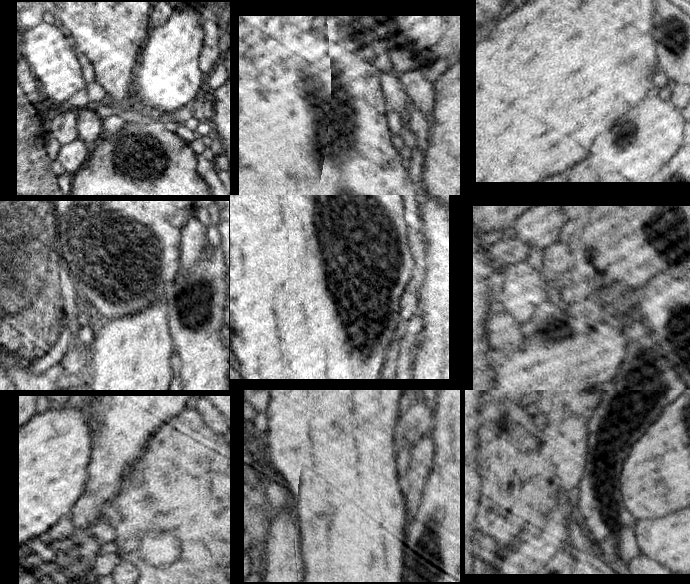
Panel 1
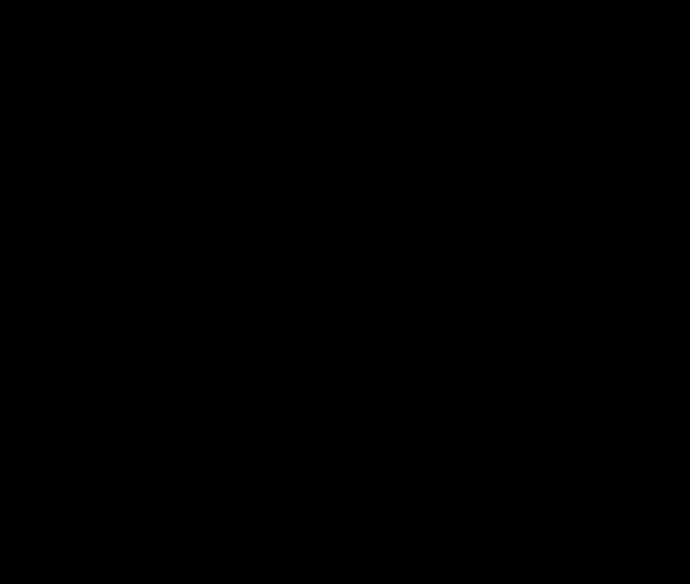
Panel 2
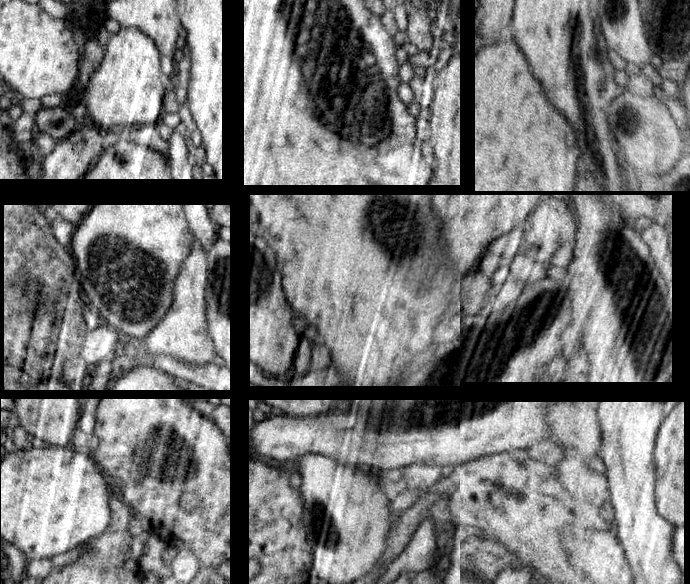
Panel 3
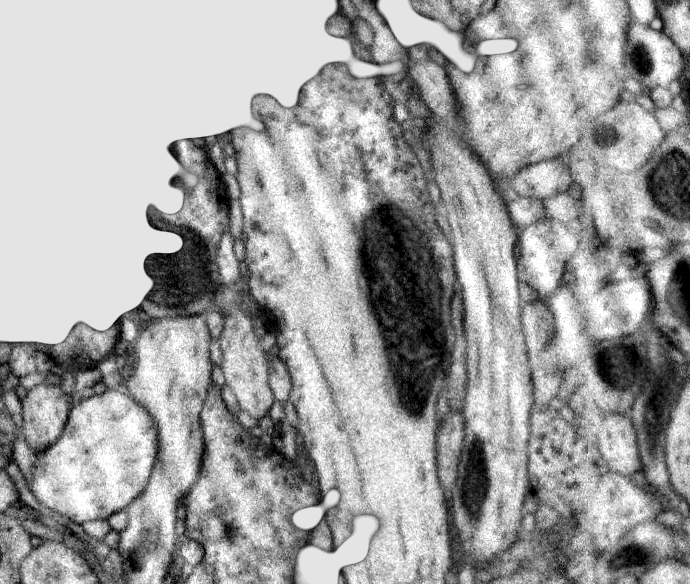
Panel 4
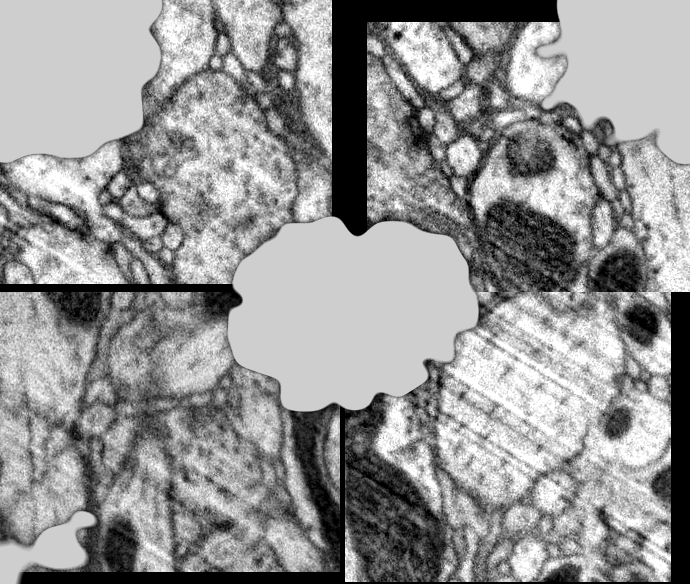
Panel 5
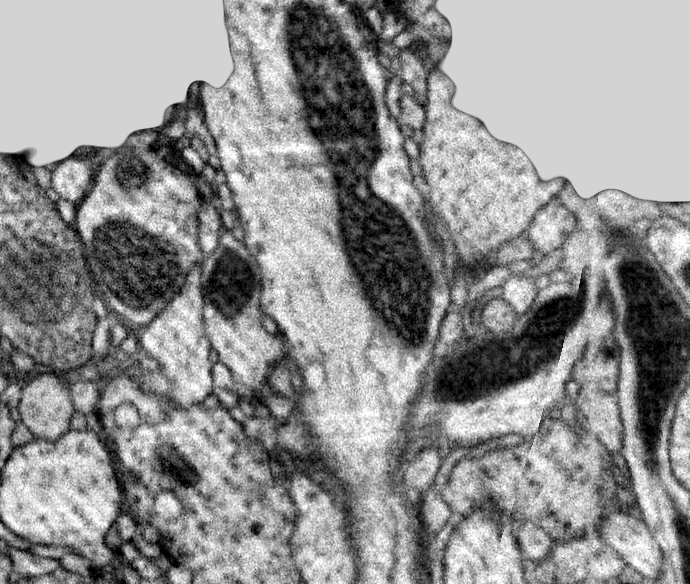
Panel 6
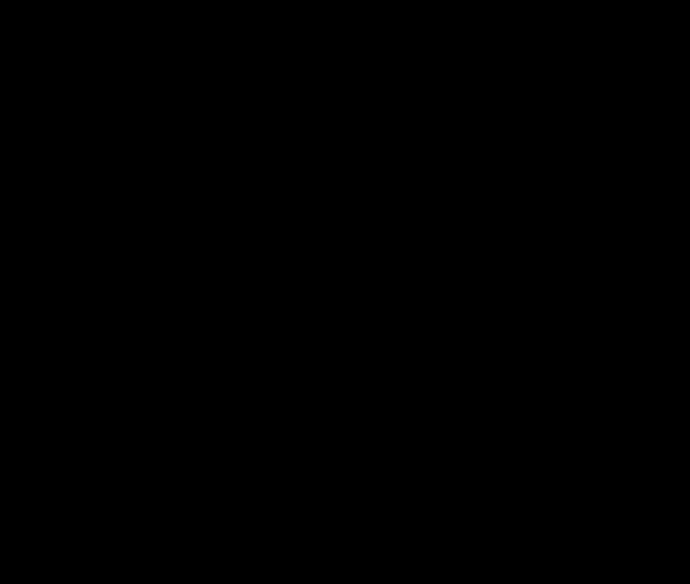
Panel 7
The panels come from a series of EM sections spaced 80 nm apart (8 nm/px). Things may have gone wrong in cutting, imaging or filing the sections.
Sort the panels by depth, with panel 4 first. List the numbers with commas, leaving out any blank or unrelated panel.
4, 1, 5, 6, 3

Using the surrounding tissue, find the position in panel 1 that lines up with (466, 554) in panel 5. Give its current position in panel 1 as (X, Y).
(422, 265)

